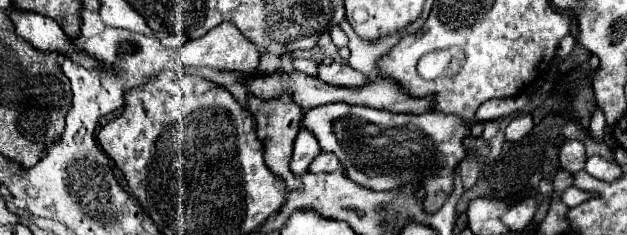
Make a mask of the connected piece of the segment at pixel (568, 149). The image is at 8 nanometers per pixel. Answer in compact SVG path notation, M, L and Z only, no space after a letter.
M566 140L559 151L559 163L560 167L568 170L570 174L584 170L586 164L584 144L578 140Z

